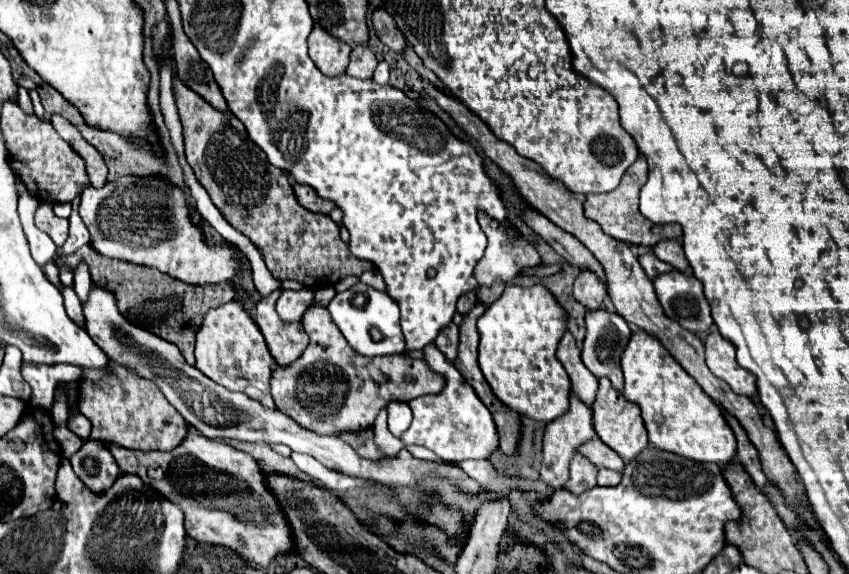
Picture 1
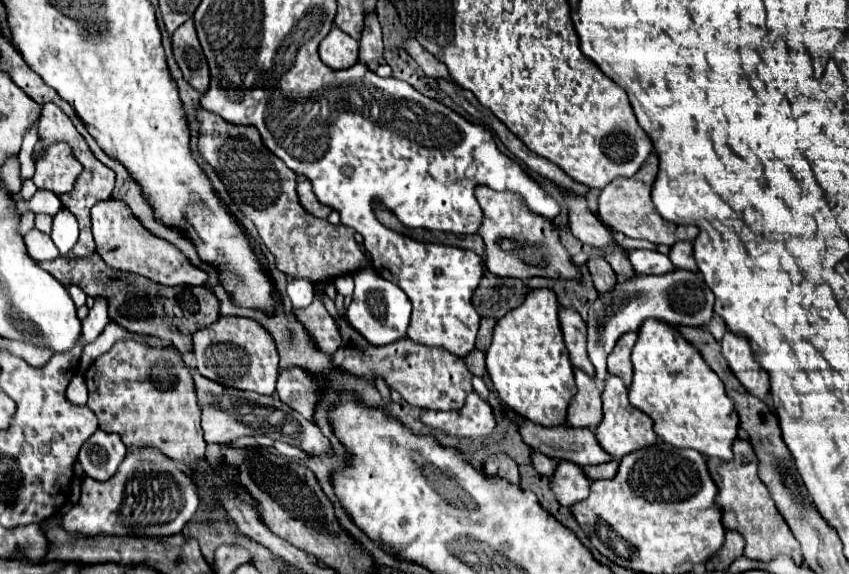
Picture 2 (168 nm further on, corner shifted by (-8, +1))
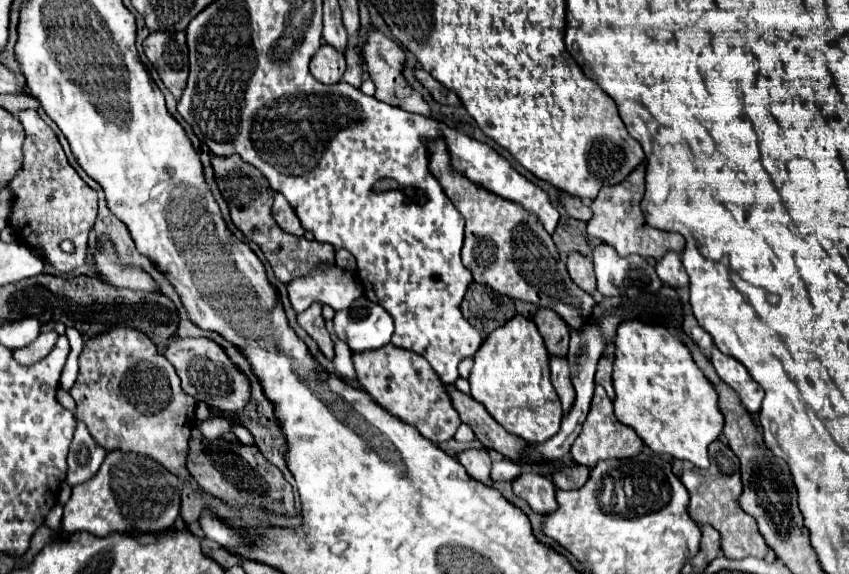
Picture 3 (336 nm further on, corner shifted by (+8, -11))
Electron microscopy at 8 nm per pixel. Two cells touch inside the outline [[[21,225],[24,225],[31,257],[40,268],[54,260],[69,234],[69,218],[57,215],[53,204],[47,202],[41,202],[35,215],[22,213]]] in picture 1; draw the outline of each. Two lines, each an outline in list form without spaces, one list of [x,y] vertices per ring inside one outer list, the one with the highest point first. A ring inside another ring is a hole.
[[[41,202],[36,210],[35,224],[40,231],[50,236],[58,250],[64,245],[69,234],[69,218],[62,218],[54,212],[53,204]]]
[[[22,213],[22,224],[24,225],[24,234],[29,243],[31,257],[34,261],[43,268],[48,262],[54,260],[59,250],[54,241],[46,233],[43,233],[36,227],[35,215],[24,215]]]

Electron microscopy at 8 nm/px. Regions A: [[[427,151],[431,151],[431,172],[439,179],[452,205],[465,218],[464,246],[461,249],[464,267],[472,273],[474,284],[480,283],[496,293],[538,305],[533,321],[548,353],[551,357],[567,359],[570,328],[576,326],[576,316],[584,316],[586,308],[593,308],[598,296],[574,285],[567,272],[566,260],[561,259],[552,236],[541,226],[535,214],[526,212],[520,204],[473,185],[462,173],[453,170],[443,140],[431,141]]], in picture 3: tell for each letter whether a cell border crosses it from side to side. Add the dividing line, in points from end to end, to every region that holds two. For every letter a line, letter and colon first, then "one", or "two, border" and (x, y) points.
A: two, border (539, 308), (549, 306), (570, 327)

